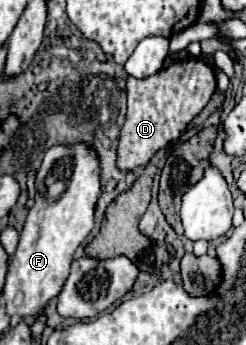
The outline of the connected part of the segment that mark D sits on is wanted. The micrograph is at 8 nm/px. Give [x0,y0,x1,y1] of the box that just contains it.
[117,59,215,173]

